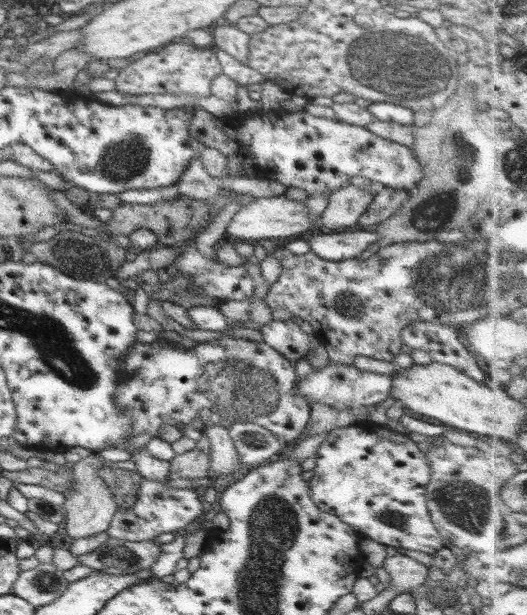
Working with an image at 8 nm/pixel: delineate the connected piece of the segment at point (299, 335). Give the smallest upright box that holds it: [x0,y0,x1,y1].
[259,321,309,361]

